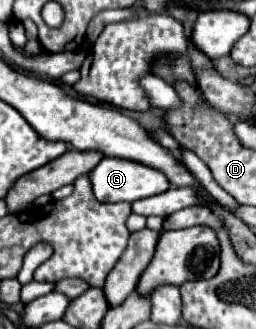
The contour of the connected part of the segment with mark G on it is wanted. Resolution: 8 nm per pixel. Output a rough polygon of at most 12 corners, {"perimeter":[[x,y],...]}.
{"perimeter":[[105,157],[89,173],[103,203],[133,203],[171,187],[137,161]]}

